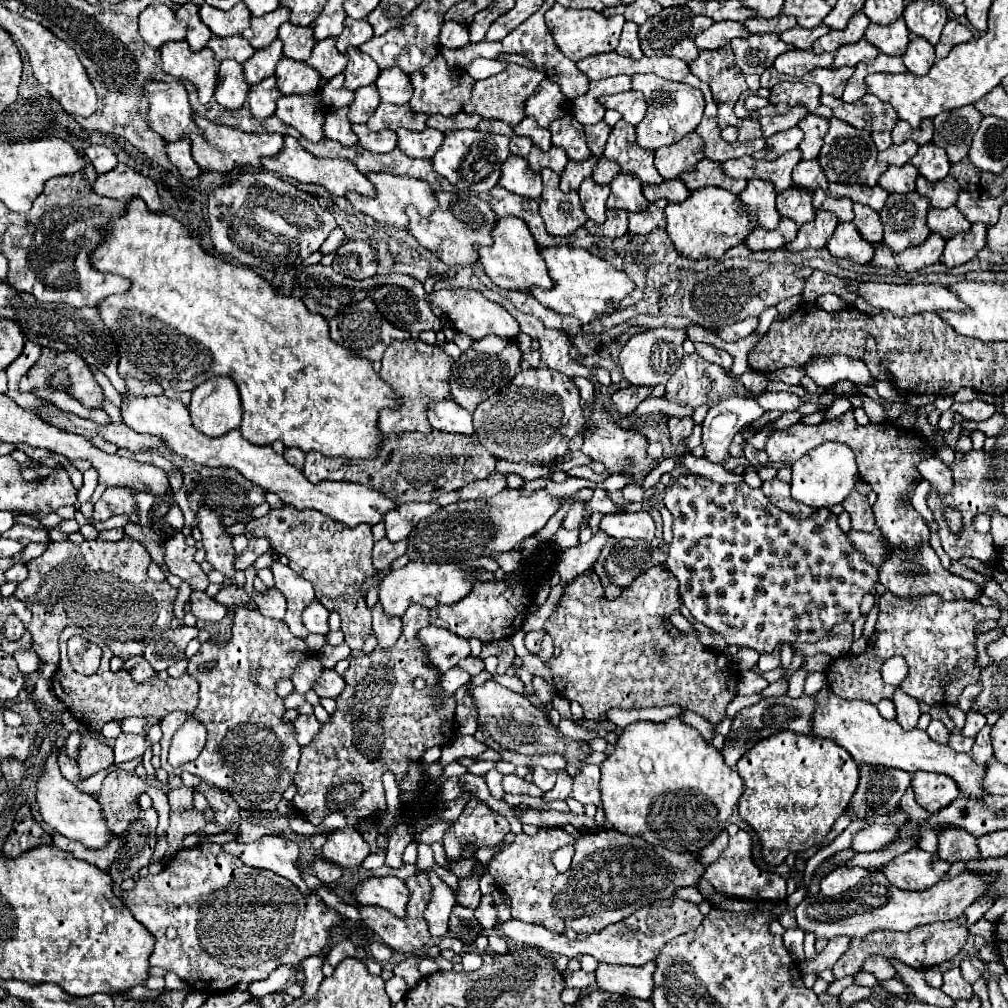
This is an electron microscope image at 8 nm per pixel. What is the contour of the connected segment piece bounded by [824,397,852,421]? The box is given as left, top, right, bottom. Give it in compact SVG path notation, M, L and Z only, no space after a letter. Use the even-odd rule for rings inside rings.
M838 397L828 409L826 409L826 421L830 421L830 419L836 419L836 417L840 417L842 413L846 413L846 411L850 411L852 409L852 403L846 399L846 397Z

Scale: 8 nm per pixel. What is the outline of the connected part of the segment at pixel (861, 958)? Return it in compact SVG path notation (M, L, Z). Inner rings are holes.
M960 917L960 919L952 919L944 923L940 921L940 923L930 923L930 925L918 925L908 933L878 931L864 939L852 939L852 949L848 949L848 953L844 953L844 957L840 957L840 961L836 961L834 965L834 981L846 975L856 975L862 969L862 963L872 955L882 955L886 959L898 959L912 969L930 969L958 955L966 943L966 937L968 937L966 917Z

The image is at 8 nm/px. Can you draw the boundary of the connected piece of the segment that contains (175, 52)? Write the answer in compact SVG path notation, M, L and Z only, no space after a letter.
M176 41L162 45L160 53L162 69L168 75L190 81L198 91L200 103L208 103L212 99L220 63L214 59L214 53L208 47L204 47L198 53L192 53L186 41Z

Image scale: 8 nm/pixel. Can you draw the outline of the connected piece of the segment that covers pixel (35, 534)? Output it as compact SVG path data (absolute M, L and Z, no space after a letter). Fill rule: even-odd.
M12 525L12 529L4 531L2 537L8 537L8 539L14 539L14 541L20 541L22 545L28 545L30 541L42 541L42 543L48 543L48 533L42 531L42 529L32 529L32 527L26 527L26 525Z

